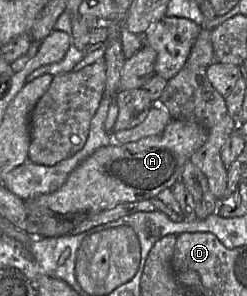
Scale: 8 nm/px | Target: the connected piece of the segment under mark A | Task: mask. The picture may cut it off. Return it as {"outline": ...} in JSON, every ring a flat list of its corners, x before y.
{"outline":[[171,119,157,135,100,147,69,174,57,191,25,200,29,220,38,227,39,237,60,237,71,234,82,221,120,203,152,199,181,180,184,164,207,137,207,130,200,124]]}

